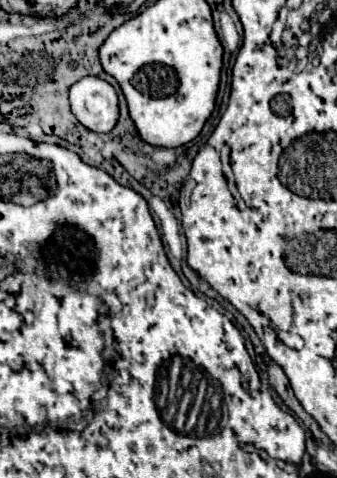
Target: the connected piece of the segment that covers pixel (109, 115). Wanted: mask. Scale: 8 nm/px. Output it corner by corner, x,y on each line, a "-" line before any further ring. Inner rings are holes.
84,77
70,89
70,105
76,119
94,133
114,129
120,111
116,89
98,77

